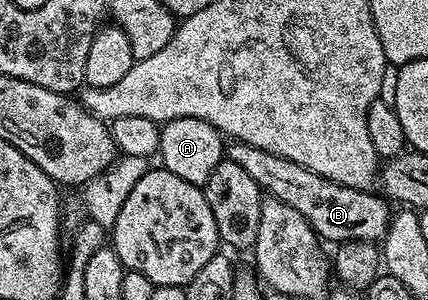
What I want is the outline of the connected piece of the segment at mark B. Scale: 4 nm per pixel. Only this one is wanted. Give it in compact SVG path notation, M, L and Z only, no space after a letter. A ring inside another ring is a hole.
M232 142L227 145L226 156L227 159L238 162L238 166L242 166L242 170L246 170L246 174L250 174L250 178L254 178L254 182L269 197L282 201L291 209L298 210L321 241L383 241L390 219L389 201L383 195L375 196L375 191L372 190L351 188L342 186L338 182L330 182L322 178L322 174L314 174L298 166L298 162L290 162L266 150L258 150L258 146Z

